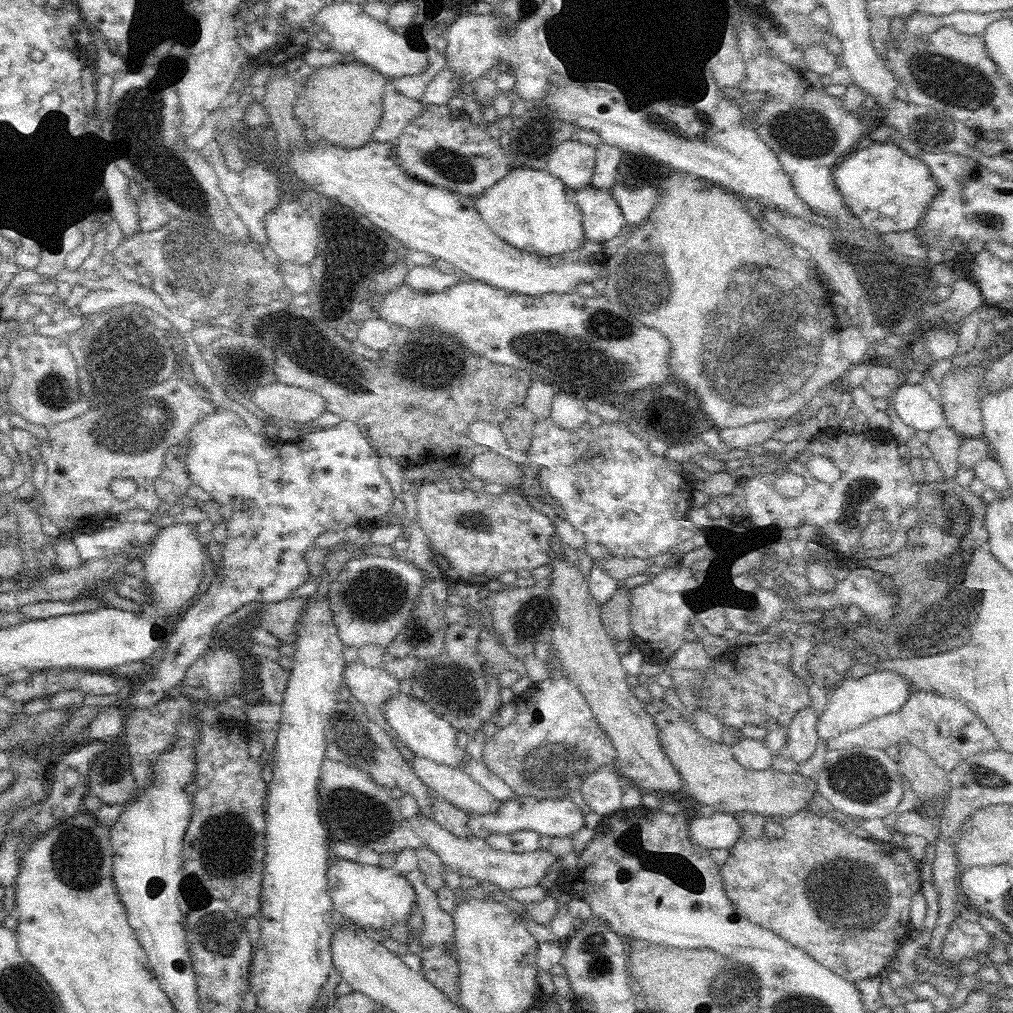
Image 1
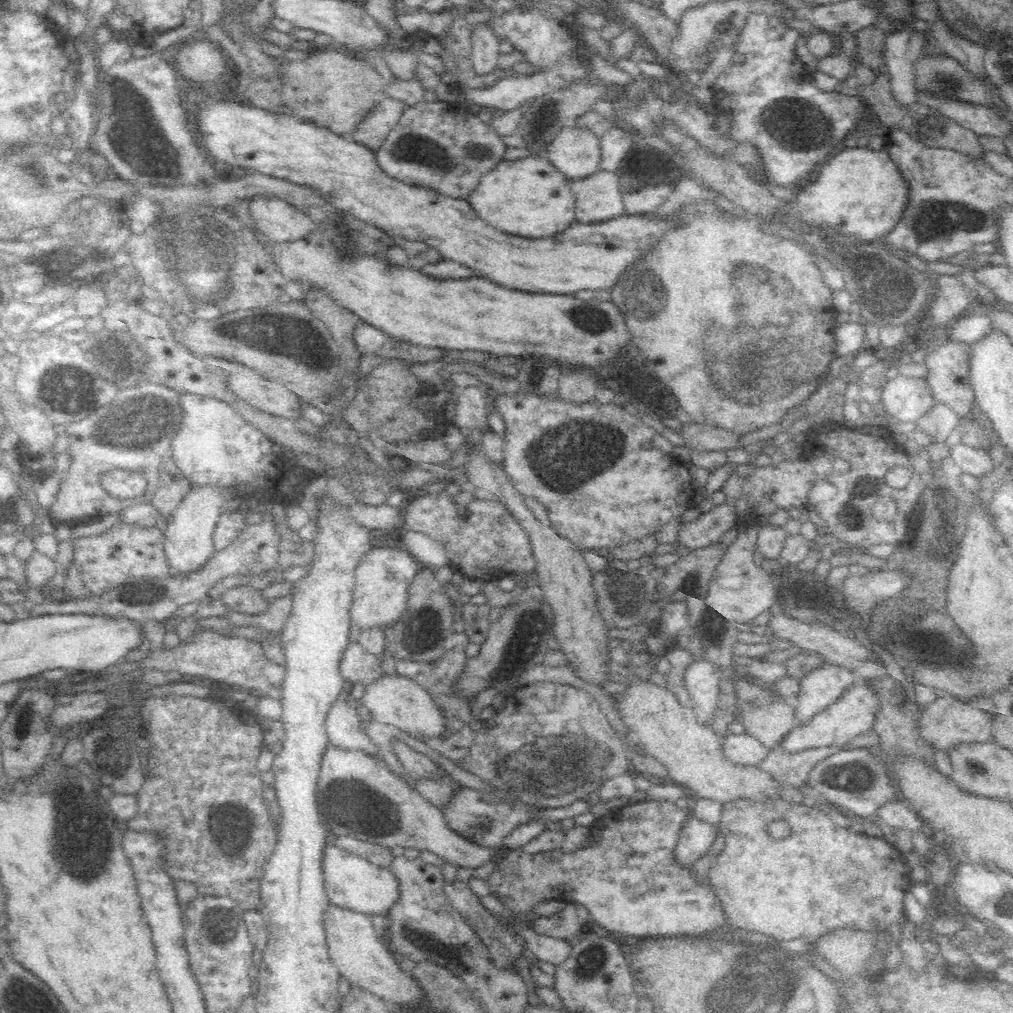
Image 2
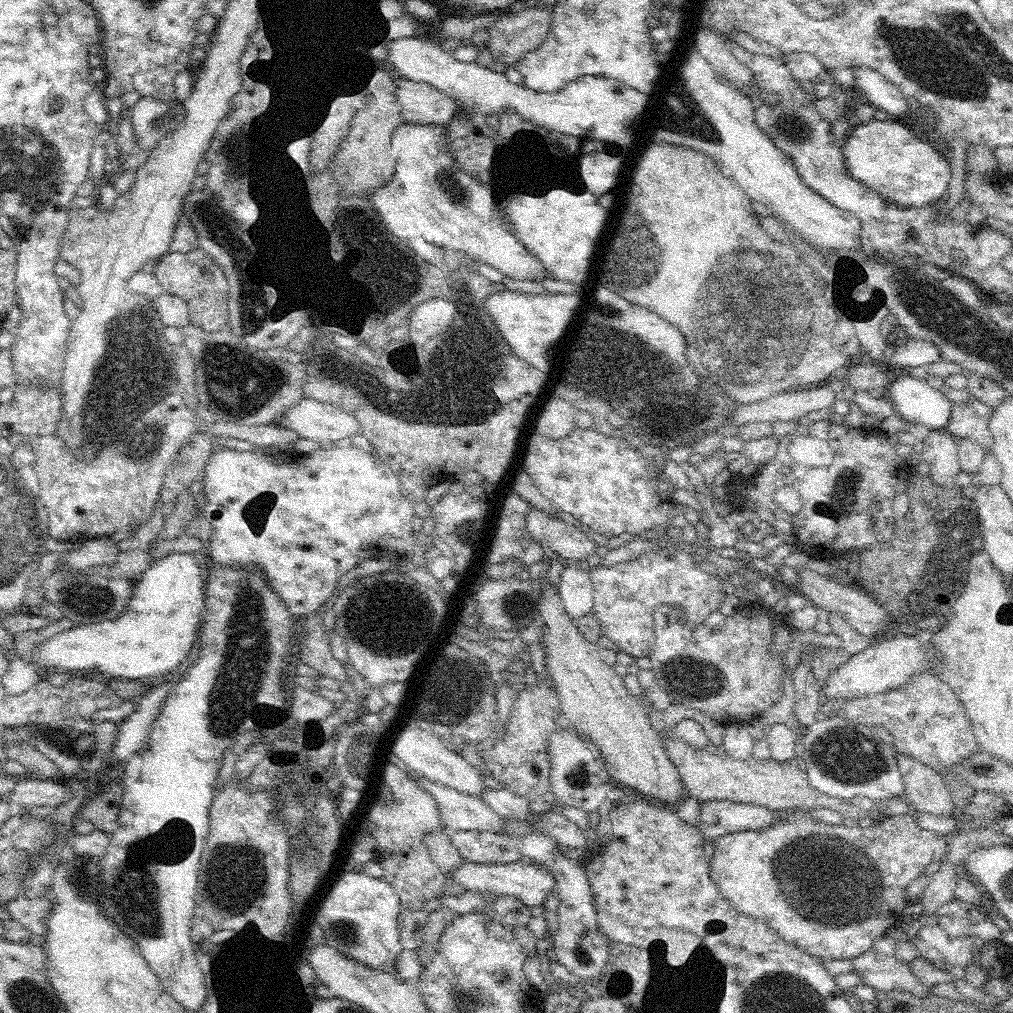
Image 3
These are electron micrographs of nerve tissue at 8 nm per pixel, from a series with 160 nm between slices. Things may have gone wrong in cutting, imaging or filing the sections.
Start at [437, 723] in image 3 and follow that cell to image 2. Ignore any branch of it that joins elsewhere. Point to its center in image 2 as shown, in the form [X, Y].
[440, 678]

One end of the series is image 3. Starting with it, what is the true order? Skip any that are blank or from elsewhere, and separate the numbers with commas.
3, 1, 2

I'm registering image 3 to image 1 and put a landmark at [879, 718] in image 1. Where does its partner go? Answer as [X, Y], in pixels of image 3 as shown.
[858, 699]

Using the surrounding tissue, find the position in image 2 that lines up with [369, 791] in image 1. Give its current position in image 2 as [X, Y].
[373, 793]

